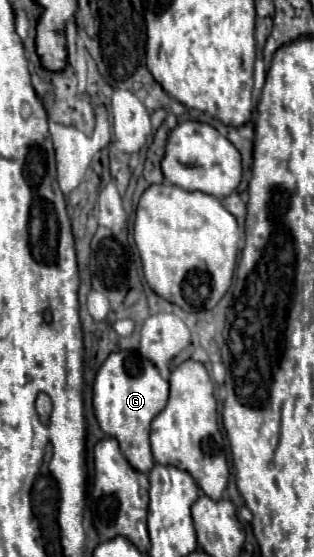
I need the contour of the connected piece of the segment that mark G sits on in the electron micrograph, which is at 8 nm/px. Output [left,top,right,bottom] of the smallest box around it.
[94,351,168,473]

